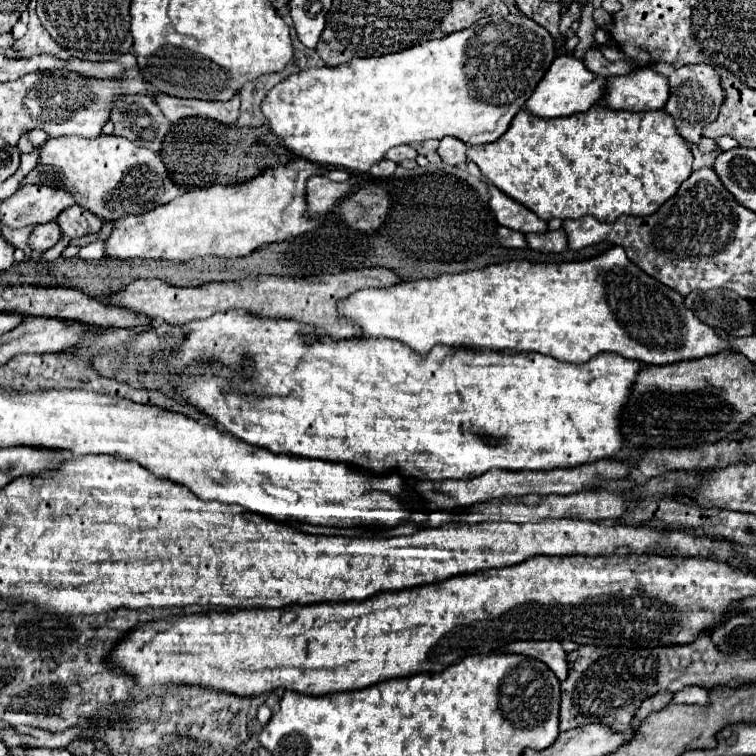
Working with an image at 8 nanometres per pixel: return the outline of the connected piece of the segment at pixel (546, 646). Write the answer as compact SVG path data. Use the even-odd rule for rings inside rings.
M514 641L504 653L522 653L546 663L560 681L568 677L568 661L562 643L558 641Z

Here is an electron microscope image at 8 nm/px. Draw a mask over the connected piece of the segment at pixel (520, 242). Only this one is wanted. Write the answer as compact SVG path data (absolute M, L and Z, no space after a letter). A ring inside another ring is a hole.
M498 227L498 241L504 247L516 247L516 249L526 247L526 237L522 233L512 231L512 229L506 229L506 227Z

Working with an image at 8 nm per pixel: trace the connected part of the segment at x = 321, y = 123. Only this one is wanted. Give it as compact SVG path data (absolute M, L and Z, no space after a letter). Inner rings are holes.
M494 15L476 21L470 29L450 33L442 39L422 41L400 53L354 57L346 65L314 67L294 73L266 95L262 111L270 121L270 129L274 129L298 157L318 165L368 173L394 145L418 145L426 139L444 139L446 135L458 137L470 147L500 139L554 59L554 39L536 21L524 15Z

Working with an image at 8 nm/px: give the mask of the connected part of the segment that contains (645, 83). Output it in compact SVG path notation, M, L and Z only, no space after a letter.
M640 67L628 75L610 77L604 103L610 109L650 111L664 109L668 95L668 77L652 71L650 67Z

